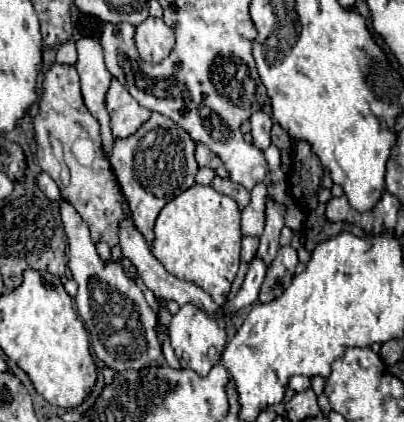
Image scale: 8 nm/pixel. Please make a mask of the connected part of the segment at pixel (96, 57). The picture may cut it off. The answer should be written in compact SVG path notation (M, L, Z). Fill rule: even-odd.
M80 38L76 42L76 50L78 50L76 70L80 74L84 104L92 112L92 116L100 122L104 152L110 154L110 148L114 146L114 138L110 132L110 116L106 112L104 96L108 92L112 76L104 66L104 54L102 54L102 46L98 44L98 40Z

